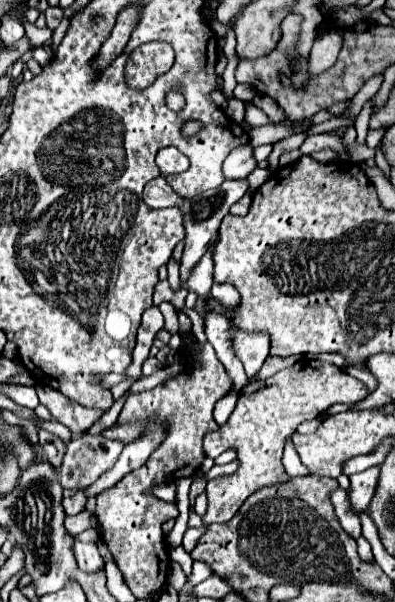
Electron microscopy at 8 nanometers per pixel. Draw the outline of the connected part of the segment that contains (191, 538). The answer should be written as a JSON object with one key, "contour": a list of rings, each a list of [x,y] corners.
{"contour":[[[204,525],[204,527],[198,527],[198,529],[192,529],[192,527],[188,527],[188,531],[184,533],[184,543],[182,543],[182,547],[190,553],[192,549],[194,549],[194,545],[198,543],[198,539],[206,533],[206,529],[208,529],[208,525]]]}

